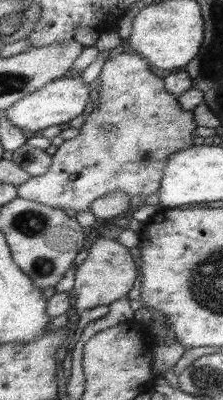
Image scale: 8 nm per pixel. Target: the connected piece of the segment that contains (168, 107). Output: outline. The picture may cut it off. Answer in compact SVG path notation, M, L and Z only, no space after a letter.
M121 52L108 58L97 77L100 80L99 99L94 101L93 110L82 120L78 134L57 147L51 156L50 167L42 175L29 176L28 180L16 186L16 195L46 207L77 212L89 211L94 199L116 191L128 194L128 199L140 195L142 203L147 195L157 193L168 157L193 145L197 123L193 113L184 111L175 96L164 89L163 79L154 76L150 70L151 65L137 54Z

